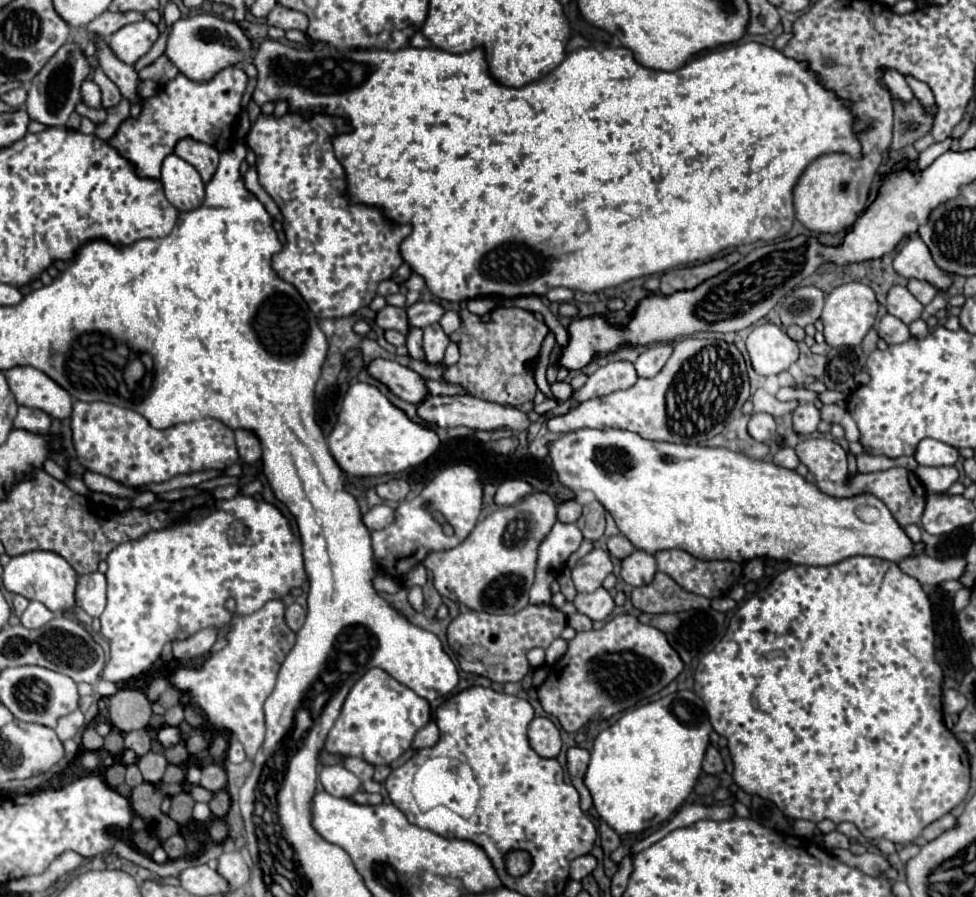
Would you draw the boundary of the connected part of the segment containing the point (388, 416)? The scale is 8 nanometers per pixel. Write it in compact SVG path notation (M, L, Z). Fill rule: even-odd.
M355 383L349 387L327 443L339 467L357 477L377 477L405 471L421 465L439 447L435 431L409 421L407 415L397 409L377 387L367 383Z

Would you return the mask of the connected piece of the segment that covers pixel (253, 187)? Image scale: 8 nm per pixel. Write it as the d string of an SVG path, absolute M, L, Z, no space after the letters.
M251 167L247 173L245 173L245 187L265 205L265 209L275 217L275 219L279 219L281 221L281 215L279 215L279 209L277 209L277 205L275 205L275 201L263 191L263 187L257 183L257 173L255 173L255 169Z

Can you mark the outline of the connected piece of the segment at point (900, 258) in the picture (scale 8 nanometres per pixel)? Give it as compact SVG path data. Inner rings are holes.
M911 235L905 241L899 255L893 259L893 267L899 275L927 281L939 291L947 291L953 285L953 277L947 275L947 271L939 271L939 267L935 267L929 247L923 243L923 239L919 239L919 235Z

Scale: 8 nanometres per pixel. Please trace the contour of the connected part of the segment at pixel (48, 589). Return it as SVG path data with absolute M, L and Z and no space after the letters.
M31 551L25 555L11 557L11 561L3 569L3 587L9 593L23 595L29 601L41 601L47 609L53 613L67 613L71 611L75 603L75 583L79 581L79 575L73 571L73 567L57 553L51 551Z

